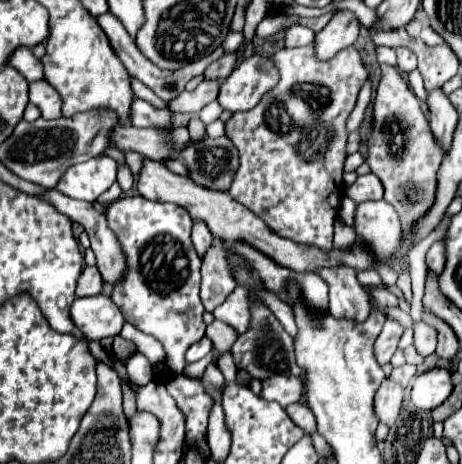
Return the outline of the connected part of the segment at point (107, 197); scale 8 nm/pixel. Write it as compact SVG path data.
M116 181L106 192L104 192L99 198L97 199L97 202L100 204L103 203L112 203L113 201L120 198L120 195L122 193L122 190Z

